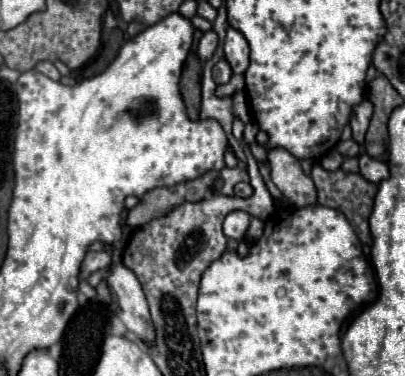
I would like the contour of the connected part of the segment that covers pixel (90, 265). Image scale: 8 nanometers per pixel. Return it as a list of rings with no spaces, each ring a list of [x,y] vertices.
[[[102,250],[102,252],[88,252],[82,266],[80,266],[80,280],[88,280],[90,274],[94,274],[96,270],[102,270],[110,264],[110,250]]]

